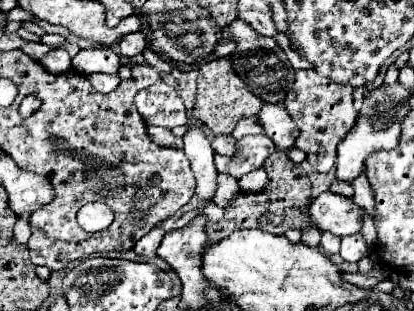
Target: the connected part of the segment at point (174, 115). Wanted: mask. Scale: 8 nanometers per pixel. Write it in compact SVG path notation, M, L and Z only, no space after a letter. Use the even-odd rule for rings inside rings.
M158 82L154 86L142 88L134 96L134 104L146 124L164 126L164 128L190 124L182 100L178 98L176 90L166 82Z

